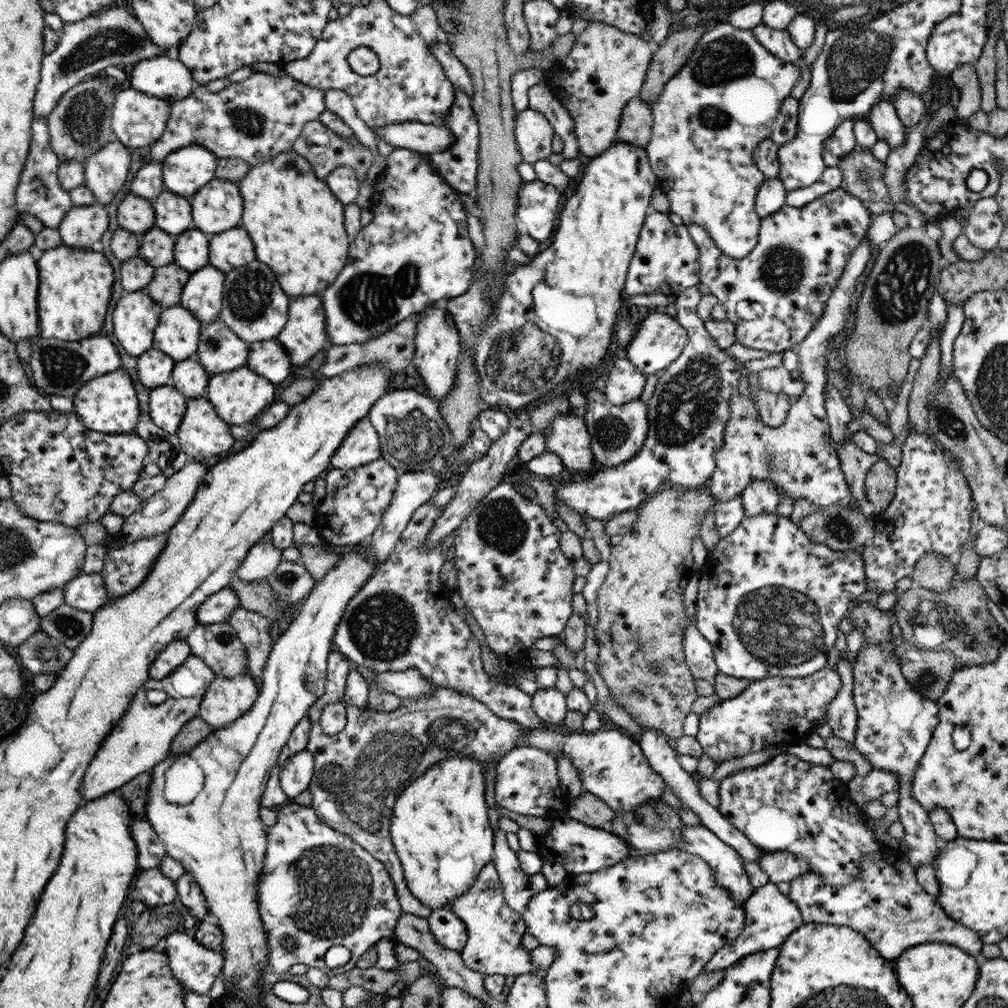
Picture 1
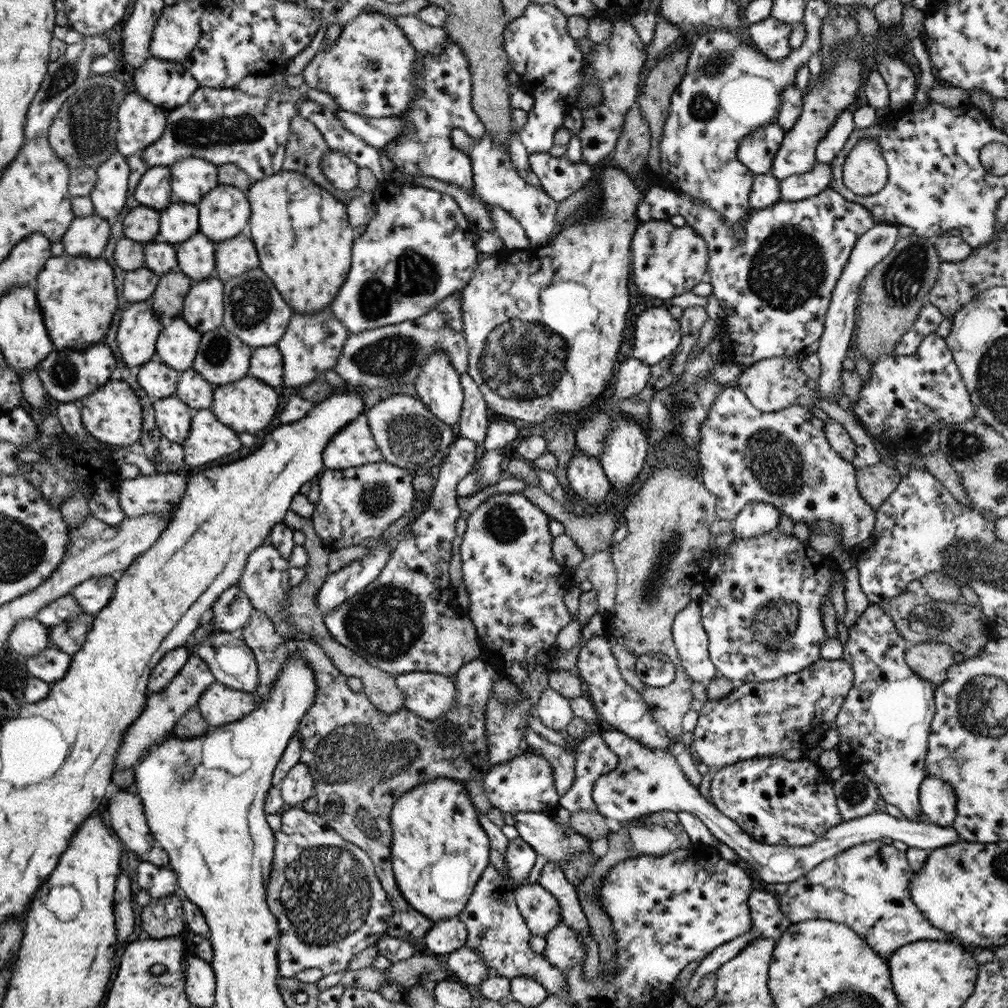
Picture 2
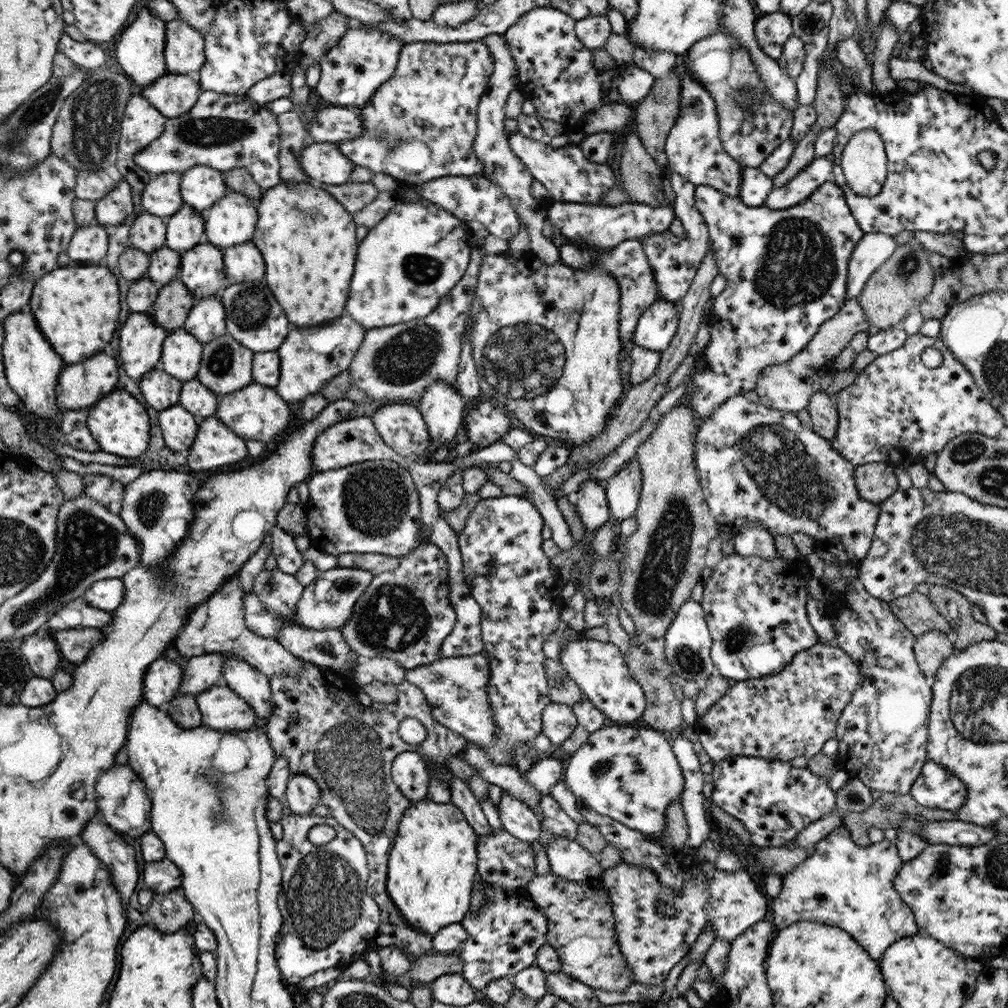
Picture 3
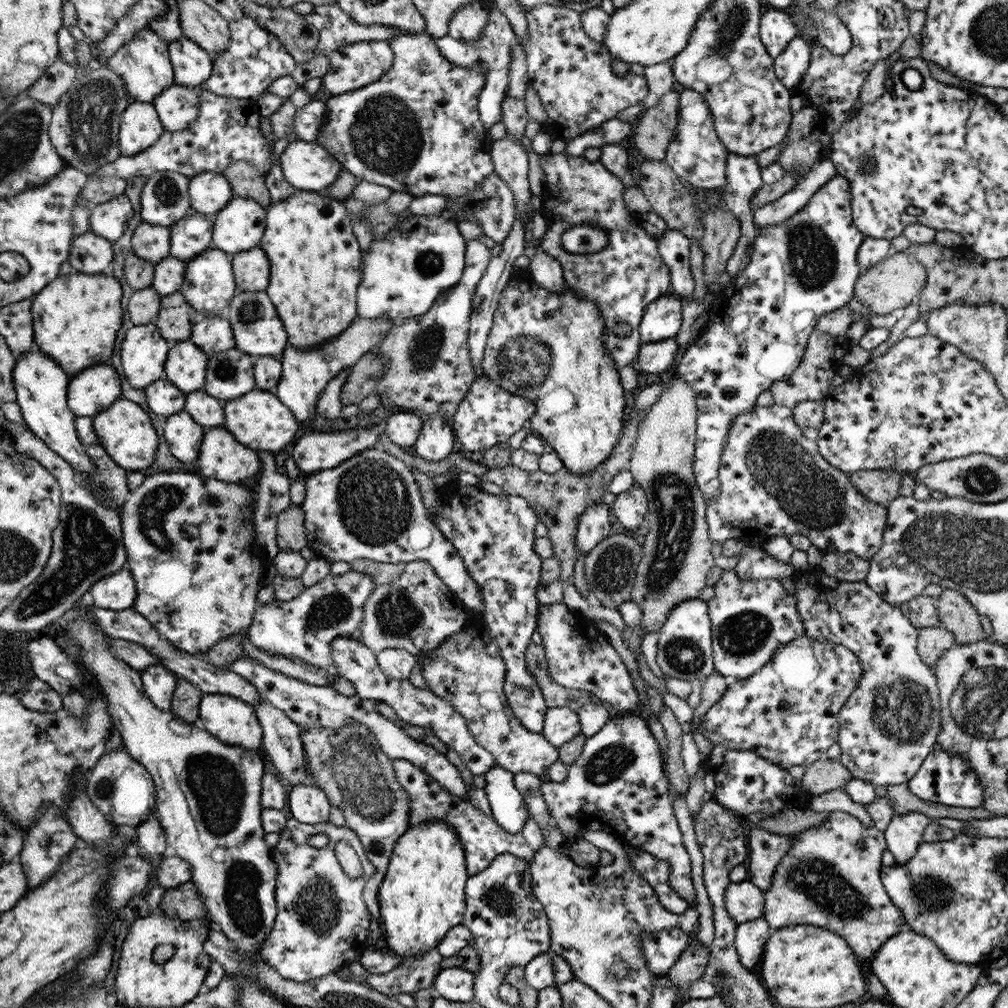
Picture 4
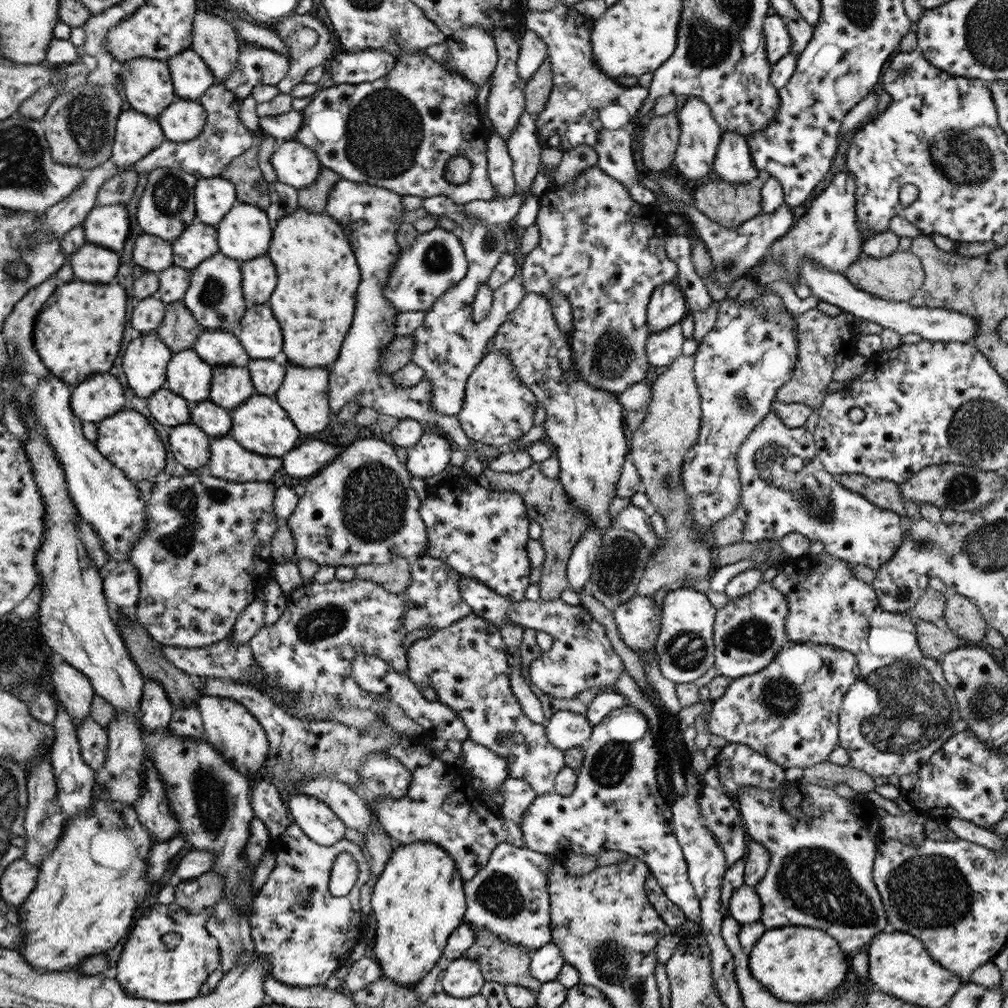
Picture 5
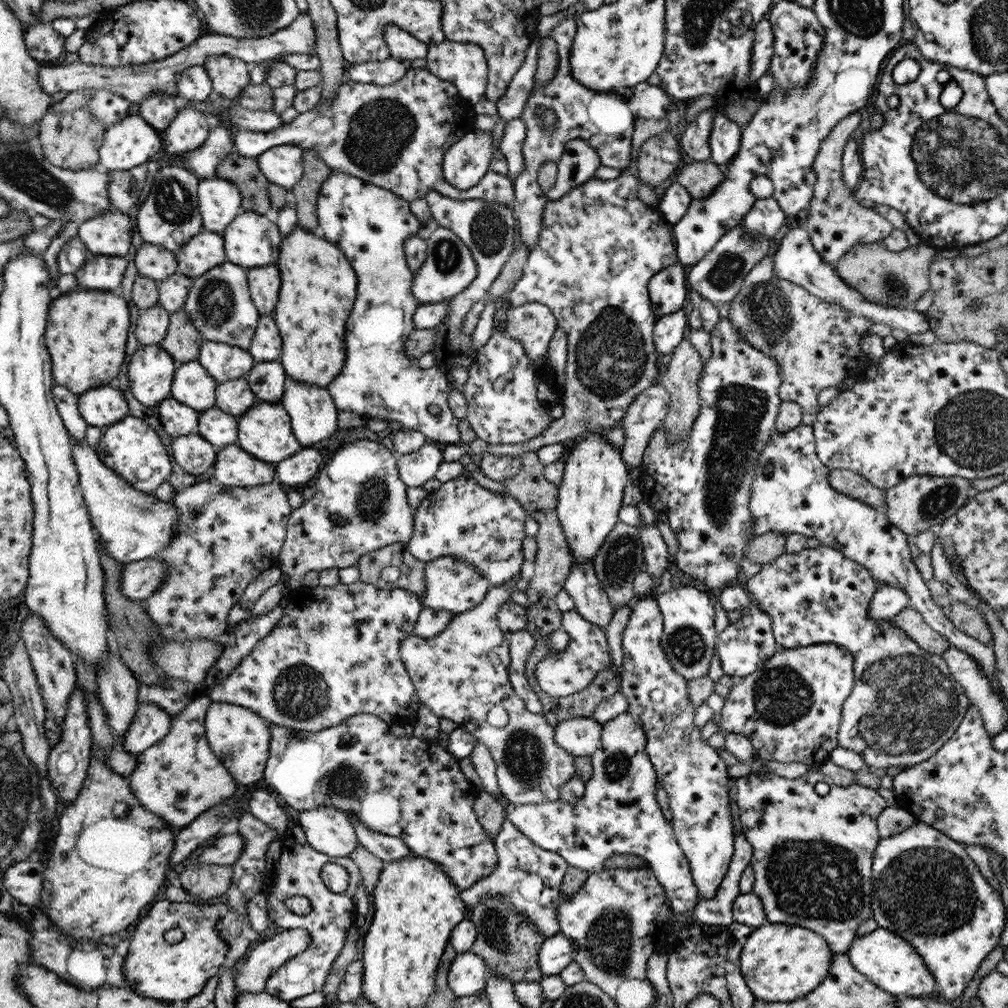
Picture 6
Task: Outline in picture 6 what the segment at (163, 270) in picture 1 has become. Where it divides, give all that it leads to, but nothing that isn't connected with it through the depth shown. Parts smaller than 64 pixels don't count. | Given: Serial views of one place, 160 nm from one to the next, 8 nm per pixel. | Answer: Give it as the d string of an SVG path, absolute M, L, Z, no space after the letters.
M181 308L169 316L169 329L161 340L160 347L167 349L175 361L182 364L199 359L203 342L203 335L195 327L191 316Z

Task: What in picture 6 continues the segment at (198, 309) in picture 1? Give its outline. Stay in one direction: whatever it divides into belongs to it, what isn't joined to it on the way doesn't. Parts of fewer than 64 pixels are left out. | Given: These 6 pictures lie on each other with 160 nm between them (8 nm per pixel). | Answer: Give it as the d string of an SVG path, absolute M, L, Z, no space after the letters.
M204 340L198 360L218 384L246 378L256 364L248 350L216 340Z

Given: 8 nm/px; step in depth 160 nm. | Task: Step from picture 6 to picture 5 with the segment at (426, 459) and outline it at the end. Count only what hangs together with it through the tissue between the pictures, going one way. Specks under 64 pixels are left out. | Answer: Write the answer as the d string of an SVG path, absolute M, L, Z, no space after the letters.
M425 429L423 438L414 447L407 449L407 468L412 476L426 479L440 474L452 458L452 446L448 440L436 434L428 434Z

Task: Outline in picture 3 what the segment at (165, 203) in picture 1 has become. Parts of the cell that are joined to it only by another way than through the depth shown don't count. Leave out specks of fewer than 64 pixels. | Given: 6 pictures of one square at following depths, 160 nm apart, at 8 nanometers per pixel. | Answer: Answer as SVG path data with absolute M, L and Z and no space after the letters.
M184 204L175 215L166 219L165 246L181 254L190 251L202 242L205 222L205 218L200 216L200 211L192 210L192 207Z

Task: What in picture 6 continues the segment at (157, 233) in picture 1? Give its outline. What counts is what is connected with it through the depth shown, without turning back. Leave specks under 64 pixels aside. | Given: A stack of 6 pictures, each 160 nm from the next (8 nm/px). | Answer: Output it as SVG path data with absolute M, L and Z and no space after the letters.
M176 272L166 280L158 282L158 302L170 314L178 312L186 306L187 296L190 294L194 280L183 273Z

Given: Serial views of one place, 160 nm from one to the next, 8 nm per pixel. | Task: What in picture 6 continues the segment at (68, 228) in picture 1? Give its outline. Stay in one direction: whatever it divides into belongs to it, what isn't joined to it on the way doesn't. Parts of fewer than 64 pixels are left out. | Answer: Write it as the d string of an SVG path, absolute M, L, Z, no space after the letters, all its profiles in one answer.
M93 254L73 275L80 288L117 292L122 284L128 261L124 257Z

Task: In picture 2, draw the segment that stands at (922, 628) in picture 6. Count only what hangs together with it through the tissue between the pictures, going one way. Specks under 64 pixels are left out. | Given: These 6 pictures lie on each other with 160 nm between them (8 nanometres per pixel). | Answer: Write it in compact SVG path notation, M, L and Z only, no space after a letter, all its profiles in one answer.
M932 640L911 644L906 649L905 661L919 677L929 680L934 687L944 682L949 668L955 663L952 647Z

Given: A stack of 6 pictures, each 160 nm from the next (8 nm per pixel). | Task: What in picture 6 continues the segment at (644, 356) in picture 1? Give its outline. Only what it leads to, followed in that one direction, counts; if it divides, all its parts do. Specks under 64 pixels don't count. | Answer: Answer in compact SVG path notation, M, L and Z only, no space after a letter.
M676 261L649 280L649 298L657 318L688 308L690 288L686 282L686 271L687 266Z

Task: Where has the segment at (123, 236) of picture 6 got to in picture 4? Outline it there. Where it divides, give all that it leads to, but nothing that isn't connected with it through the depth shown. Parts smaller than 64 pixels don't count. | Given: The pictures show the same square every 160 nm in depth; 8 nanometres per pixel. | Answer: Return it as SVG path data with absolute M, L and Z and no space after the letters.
M124 194L91 208L89 223L91 231L98 233L111 243L116 242L127 229L134 216L132 203Z

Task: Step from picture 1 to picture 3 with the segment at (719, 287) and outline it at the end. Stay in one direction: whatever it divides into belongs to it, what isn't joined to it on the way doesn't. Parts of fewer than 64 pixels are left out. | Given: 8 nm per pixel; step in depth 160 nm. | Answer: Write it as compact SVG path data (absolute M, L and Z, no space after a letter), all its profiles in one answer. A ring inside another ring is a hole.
M834 182L821 184L812 194L803 200L800 204L784 209L768 208L765 204L761 207L750 207L744 204L739 197L731 197L717 191L715 188L700 185L695 188L695 201L697 209L704 217L705 223L709 228L709 237L712 242L713 255L717 260L719 274L726 277L726 287L722 293L714 299L710 311L710 321L712 330L710 330L710 340L706 349L699 352L696 362L692 366L689 378L692 379L692 388L689 391L687 403L698 418L699 422L712 417L712 413L720 407L725 401L734 396L744 395L744 392L754 391L758 376L764 371L764 368L778 367L788 360L794 359L812 340L812 337L818 332L819 326L830 320L845 303L847 296L847 274L849 260L858 241L865 235L865 232L859 227L855 216L852 216L851 209L847 205L843 190ZM631 201L611 206L552 202L547 212L547 218L552 222L553 228L560 230L560 234L571 242L590 244L599 248L600 251L607 252L613 247L624 244L625 240L646 238L651 234L668 230L674 219L673 212L673 204L650 206Z

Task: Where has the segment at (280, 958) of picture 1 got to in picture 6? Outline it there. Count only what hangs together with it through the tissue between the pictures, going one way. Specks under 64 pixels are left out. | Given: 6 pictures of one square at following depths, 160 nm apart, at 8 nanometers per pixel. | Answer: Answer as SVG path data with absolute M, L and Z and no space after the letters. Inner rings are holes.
M299 825L291 827L281 840L281 856L275 868L274 880L268 884L266 910L269 924L275 926L275 931L282 929L305 928L313 938L312 945L306 951L294 956L272 975L265 984L265 991L272 996L291 1001L299 996L318 992L325 986L331 970L339 958L347 938L347 931L355 922L357 916L354 896L356 888L362 883L363 876L359 866L351 857L330 857L320 853L307 841L307 836ZM327 863L337 863L351 872L348 890L342 894L334 894L326 888L321 872ZM292 896L304 896L310 900L312 912L298 916L284 906L284 900Z

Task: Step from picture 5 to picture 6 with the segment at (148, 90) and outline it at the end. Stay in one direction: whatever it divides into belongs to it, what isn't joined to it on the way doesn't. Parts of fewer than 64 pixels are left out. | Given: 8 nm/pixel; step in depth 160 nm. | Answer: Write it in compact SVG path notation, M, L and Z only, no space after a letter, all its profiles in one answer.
M150 92L137 104L136 113L149 121L156 130L164 132L171 126L180 109L179 101L167 92Z

